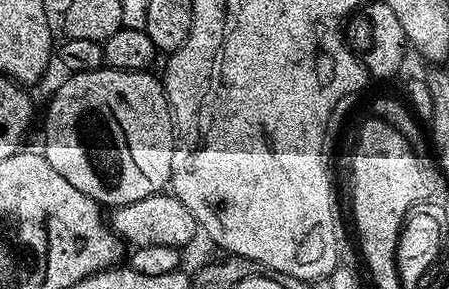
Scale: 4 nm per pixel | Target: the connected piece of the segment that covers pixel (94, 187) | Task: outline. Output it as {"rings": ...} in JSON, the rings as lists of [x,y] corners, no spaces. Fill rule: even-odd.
{"rings":[[[102,69],[91,73],[70,74],[69,80],[58,89],[53,95],[53,100],[49,103],[49,108],[45,111],[45,148],[43,154],[47,161],[51,161],[51,166],[61,174],[70,185],[75,185],[79,193],[87,193],[102,208],[112,209],[131,205],[131,201],[143,201],[143,197],[160,195],[170,186],[173,178],[173,144],[175,142],[175,132],[173,130],[173,113],[169,110],[169,98],[165,96],[165,84],[160,78],[157,79],[149,71],[115,71],[112,69]]]}

